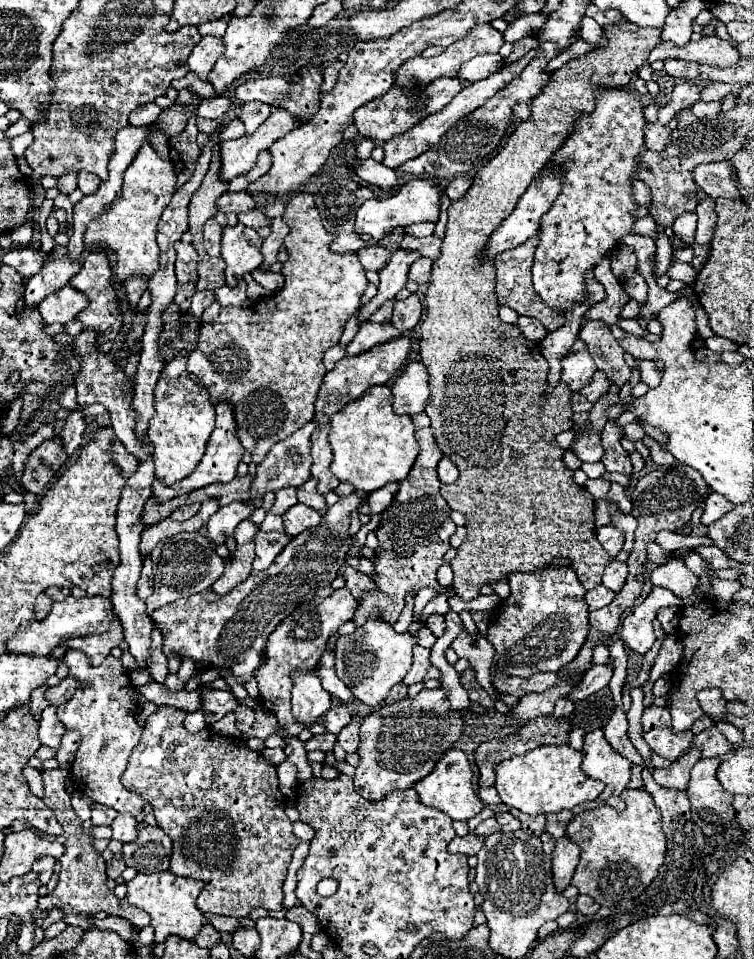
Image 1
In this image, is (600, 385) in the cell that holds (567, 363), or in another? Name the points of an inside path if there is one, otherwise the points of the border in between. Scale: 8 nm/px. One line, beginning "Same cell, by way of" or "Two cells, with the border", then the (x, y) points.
Two cells, with the border (579, 391), (591, 383), (598, 369)

